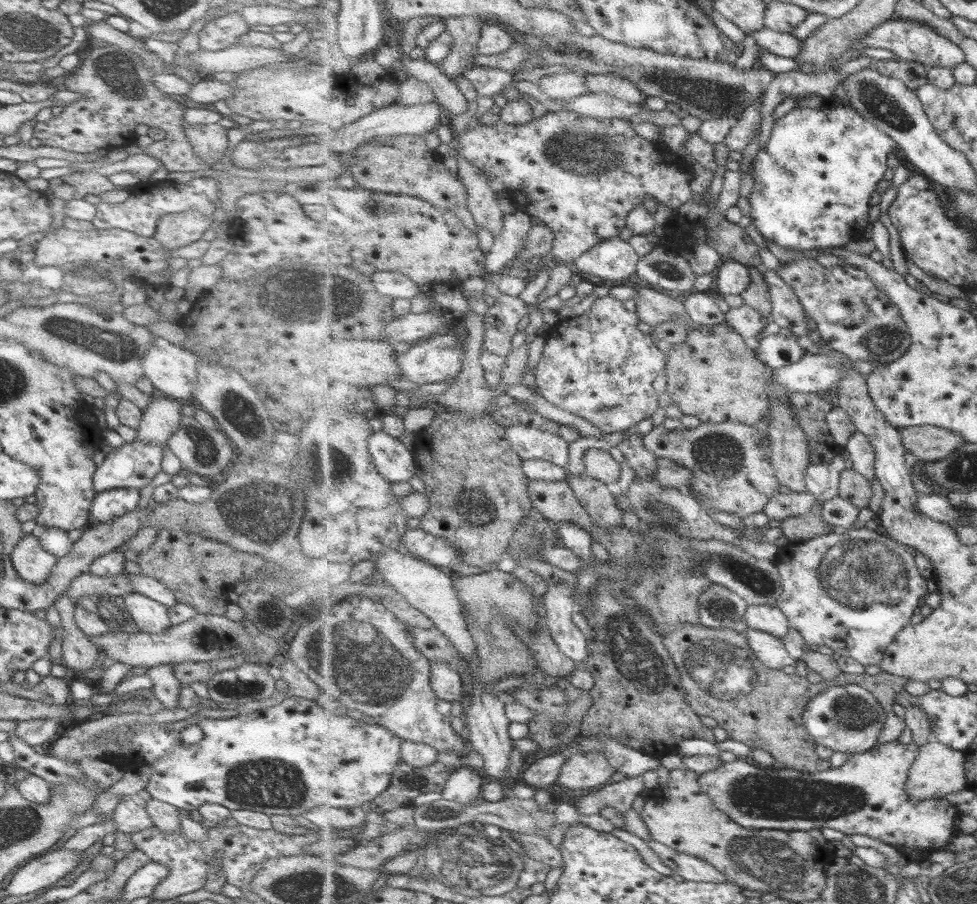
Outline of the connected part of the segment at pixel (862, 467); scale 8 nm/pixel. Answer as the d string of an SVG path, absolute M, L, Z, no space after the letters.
M857 431L847 443L846 450L850 455L853 469L871 482L877 479L876 450L865 433Z

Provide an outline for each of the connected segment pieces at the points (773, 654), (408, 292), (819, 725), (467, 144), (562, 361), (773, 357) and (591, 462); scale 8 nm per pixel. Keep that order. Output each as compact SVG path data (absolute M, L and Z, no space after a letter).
M751 629L747 631L747 637L758 658L771 668L781 670L783 666L795 666L796 660L791 658L783 639Z
M379 271L371 273L374 287L381 293L393 298L415 298L420 294L420 285L406 274L395 271Z
M835 684L818 694L804 712L804 725L817 744L847 755L871 751L889 713L876 696L859 684Z
M555 111L554 113L548 113L540 117L534 118L531 122L512 125L506 123L503 120L497 121L492 125L476 125L476 127L470 127L465 130L459 137L458 152L473 166L481 168L481 171L489 173L489 175L500 178L505 184L508 185L507 197L517 205L518 208L524 206L526 212L533 215L549 225L555 233L556 240L554 247L552 248L552 254L557 261L564 262L568 265L572 265L574 260L577 260L578 256L587 252L592 246L603 242L605 239L611 239L619 236L619 231L623 230L626 224L628 214L638 206L641 206L647 198L655 198L655 200L670 207L674 212L677 208L685 202L689 202L693 198L693 192L691 192L691 180L693 178L693 171L689 172L689 164L686 159L678 154L672 153L662 147L659 143L649 142L645 138L641 138L635 131L635 125L629 123L627 119L596 119L589 117L580 117L573 111Z
M607 295L596 298L591 308L579 316L562 321L550 321L543 348L543 356L536 364L535 387L556 407L580 416L603 433L623 432L633 429L640 420L651 418L659 408L659 395L653 382L668 365L668 355L657 346L651 335L639 330L639 315L623 306L623 301Z
M786 332L764 336L755 351L756 356L773 369L795 364L807 353L797 343L796 335Z
M588 448L584 454L584 463L586 464L587 475L607 486L620 480L621 463L617 462L608 450Z

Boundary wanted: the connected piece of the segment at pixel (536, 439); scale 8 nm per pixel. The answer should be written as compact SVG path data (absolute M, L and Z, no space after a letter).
M517 422L508 427L507 437L524 460L548 460L563 468L569 466L570 444L558 434Z

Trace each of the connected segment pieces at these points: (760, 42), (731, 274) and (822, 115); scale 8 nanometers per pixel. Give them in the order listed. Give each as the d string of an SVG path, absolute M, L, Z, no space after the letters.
M763 28L759 32L753 32L753 39L762 50L779 57L796 59L804 51L805 42L799 41L791 33L773 31Z
M725 259L714 278L714 286L718 293L725 295L743 295L752 284L750 267L733 259Z
M841 104L836 108L831 107L829 109L795 107L776 121L769 143L765 145L765 149L760 149L751 163L751 168L753 169L751 172L754 176L755 184L753 192L748 197L752 208L752 219L749 221L763 238L775 242L784 249L813 250L814 248L819 250L828 249L829 247L843 247L845 244L849 244L849 242L861 242L864 239L863 232L867 230L867 224L869 224L871 196L877 190L875 186L883 180L883 176L887 172L887 158L889 158L891 152L895 152L896 155L900 156L899 144L888 133L877 128L873 121L861 116L861 113L857 112L857 109L849 106L849 104Z

